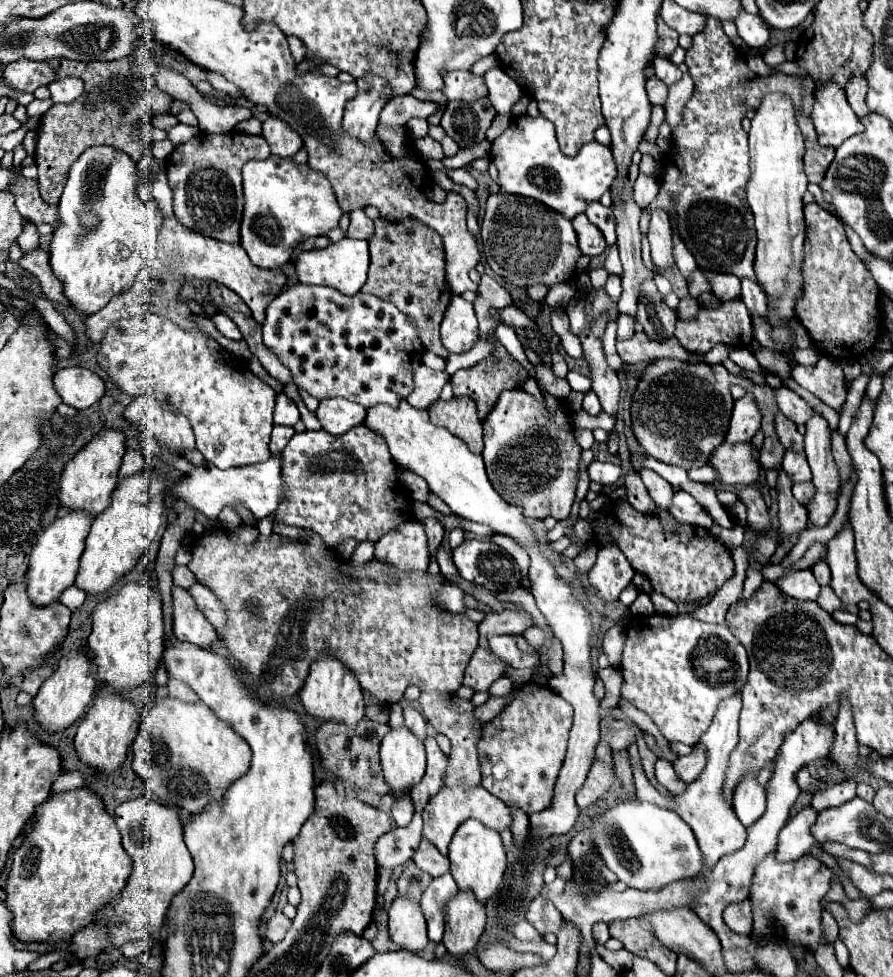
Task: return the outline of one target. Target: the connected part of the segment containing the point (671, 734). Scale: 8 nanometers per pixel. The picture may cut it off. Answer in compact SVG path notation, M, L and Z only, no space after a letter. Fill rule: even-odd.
M651 615L651 617L631 617L625 625L625 647L621 659L623 687L621 697L633 703L637 709L645 711L653 723L661 729L667 741L681 741L685 745L697 745L701 735L707 731L717 703L725 695L741 691L747 679L747 653L737 643L735 635L727 625L703 623L691 615Z

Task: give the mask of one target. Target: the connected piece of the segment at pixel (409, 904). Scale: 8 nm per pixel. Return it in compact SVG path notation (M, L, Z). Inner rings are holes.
M397 897L389 907L389 939L397 949L419 953L427 947L427 925L419 903Z

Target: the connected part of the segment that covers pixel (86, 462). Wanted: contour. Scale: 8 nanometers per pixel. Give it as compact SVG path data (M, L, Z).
M107 429L103 437L87 443L63 469L59 481L59 507L67 511L85 511L91 517L97 517L111 503L111 493L117 487L117 473L125 453L125 435L117 429Z

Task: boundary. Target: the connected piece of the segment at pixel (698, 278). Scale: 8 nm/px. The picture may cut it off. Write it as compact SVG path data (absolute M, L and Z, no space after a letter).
M695 269L695 271L691 273L691 279L687 281L687 285L689 285L691 297L695 297L695 299L697 299L701 293L711 293L711 285L709 285L709 281L705 279L705 275L703 275L701 269Z

